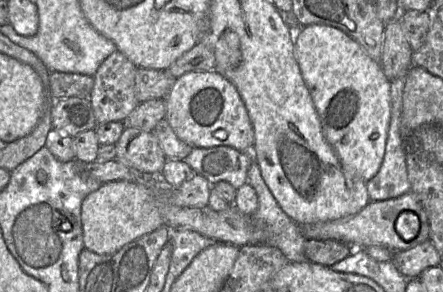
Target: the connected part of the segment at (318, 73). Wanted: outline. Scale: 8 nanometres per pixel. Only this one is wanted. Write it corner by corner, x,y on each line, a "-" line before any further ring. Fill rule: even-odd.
312,24
307,26
301,26
299,27
299,31
294,33
295,33
294,37
295,59
300,68
302,78
312,97
314,107
321,122
323,135
326,141
334,149
344,171
348,175
354,175
367,182
378,173
385,154
386,141
388,137
388,129
391,118
391,97
390,97
391,81
384,74
380,62
373,60
365,52
365,50
361,47
361,45
358,42
356,42
353,38
351,38
345,32
336,27
329,25

